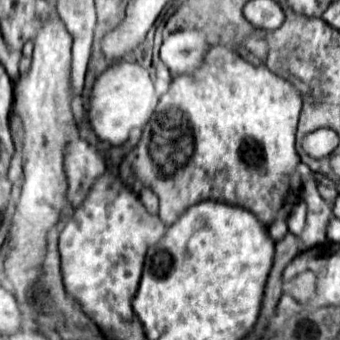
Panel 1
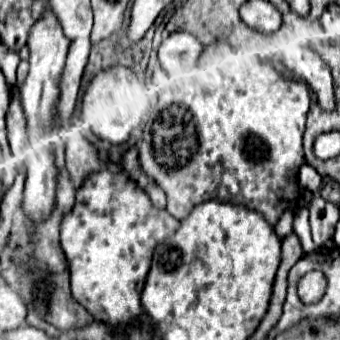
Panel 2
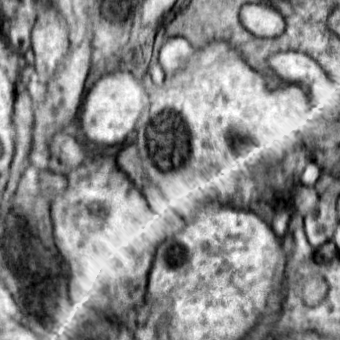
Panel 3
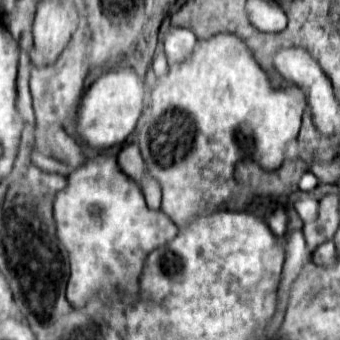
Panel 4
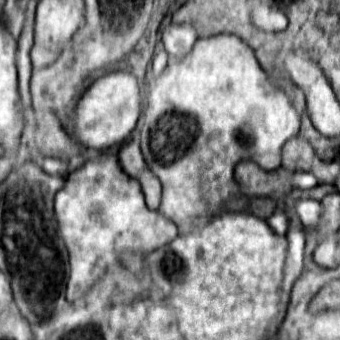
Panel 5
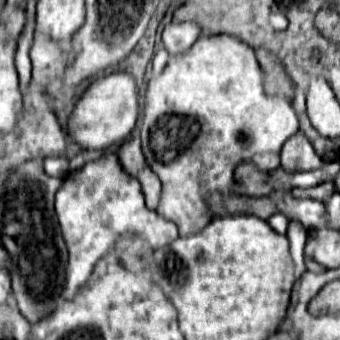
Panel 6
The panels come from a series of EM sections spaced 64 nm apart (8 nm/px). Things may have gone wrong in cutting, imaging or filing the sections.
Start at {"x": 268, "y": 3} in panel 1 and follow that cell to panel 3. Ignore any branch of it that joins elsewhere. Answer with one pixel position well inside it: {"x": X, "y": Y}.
{"x": 257, "y": 19}

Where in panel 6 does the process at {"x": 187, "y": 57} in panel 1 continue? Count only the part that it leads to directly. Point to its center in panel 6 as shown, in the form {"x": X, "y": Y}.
{"x": 178, "y": 36}

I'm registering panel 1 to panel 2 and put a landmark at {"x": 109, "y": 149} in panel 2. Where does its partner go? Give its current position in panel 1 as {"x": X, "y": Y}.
{"x": 109, "y": 150}

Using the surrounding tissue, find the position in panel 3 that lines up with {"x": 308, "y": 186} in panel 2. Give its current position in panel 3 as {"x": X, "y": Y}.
{"x": 305, "y": 181}

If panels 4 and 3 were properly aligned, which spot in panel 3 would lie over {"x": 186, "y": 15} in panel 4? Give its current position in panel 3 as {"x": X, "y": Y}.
{"x": 180, "y": 23}

